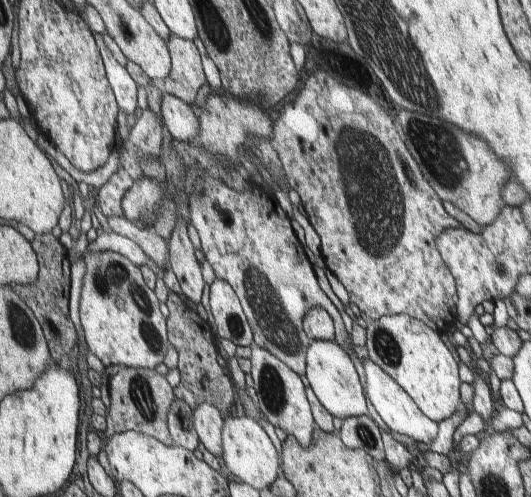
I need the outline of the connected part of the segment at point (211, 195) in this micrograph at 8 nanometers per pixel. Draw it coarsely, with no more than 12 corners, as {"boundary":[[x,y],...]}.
{"boundary":[[212,174],[190,219],[255,334],[305,376],[305,317],[322,306],[349,353],[288,214],[258,184]]}

